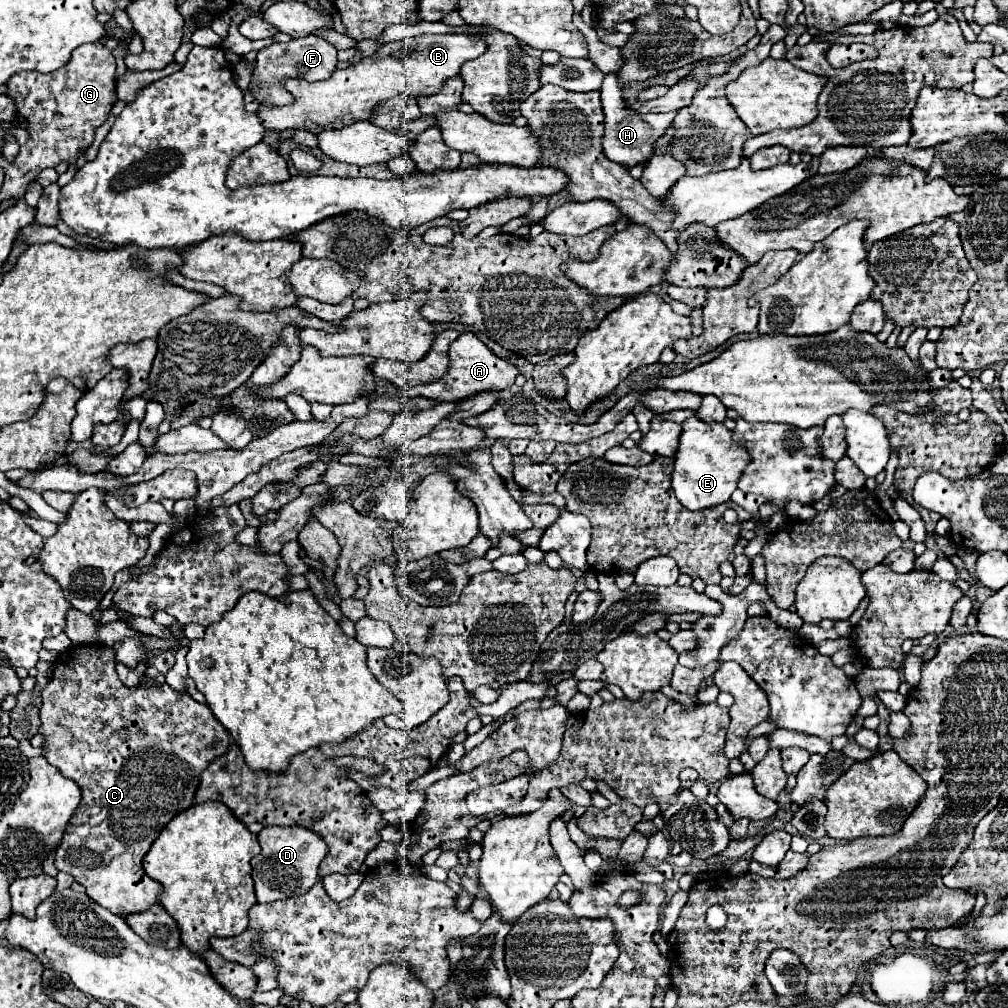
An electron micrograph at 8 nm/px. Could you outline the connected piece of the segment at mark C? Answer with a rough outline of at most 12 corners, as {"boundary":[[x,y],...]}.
{"boundary":[[72,646],[46,760],[82,790],[54,866],[126,918],[142,858],[232,740],[168,684]]}

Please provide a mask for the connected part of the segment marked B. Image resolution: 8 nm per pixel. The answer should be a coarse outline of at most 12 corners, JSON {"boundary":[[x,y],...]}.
{"boundary":[[420,34],[260,104],[266,130],[336,130],[438,94],[486,42]]}

